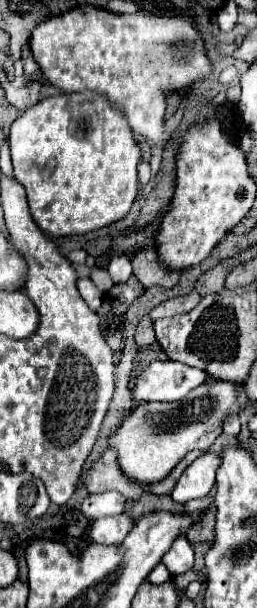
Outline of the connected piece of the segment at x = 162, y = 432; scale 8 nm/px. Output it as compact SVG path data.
M219 382L215 388L205 390L205 394L213 398L211 414L205 418L201 402L193 402L195 390L179 402L139 402L131 408L123 416L123 422L109 434L109 448L117 454L123 476L139 486L151 486L165 480L187 452L207 450L221 434L223 418L227 414L237 414L235 386L233 382Z

